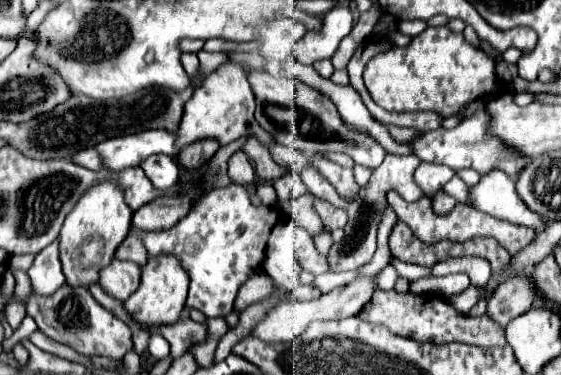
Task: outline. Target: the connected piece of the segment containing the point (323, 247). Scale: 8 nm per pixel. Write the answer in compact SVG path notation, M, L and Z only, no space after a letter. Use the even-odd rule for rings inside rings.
M323 226L323 232L319 232L317 236L313 236L313 244L315 244L315 248L317 248L321 254L327 254L327 250L329 250L331 244L333 244L331 232Z

